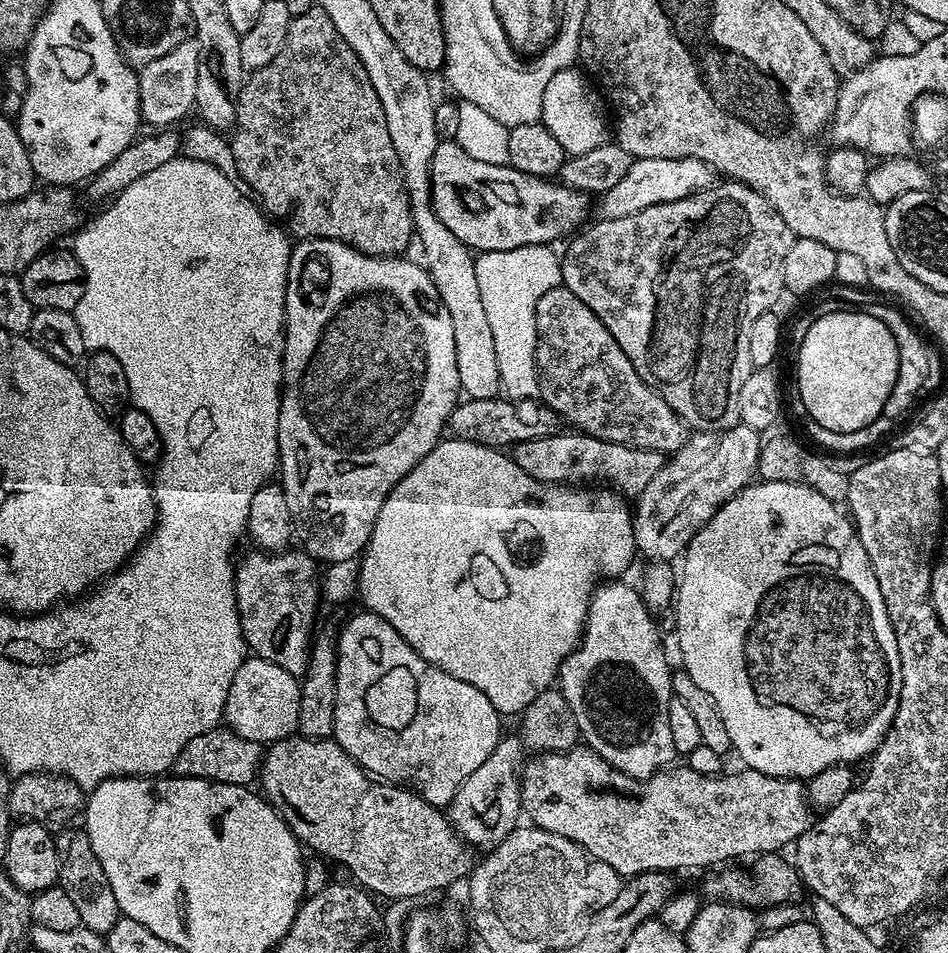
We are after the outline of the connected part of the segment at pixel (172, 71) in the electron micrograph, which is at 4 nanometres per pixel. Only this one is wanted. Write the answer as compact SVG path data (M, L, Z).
M189 38L174 46L170 54L162 54L162 58L154 58L154 62L139 69L140 115L145 125L176 126L172 124L178 123L188 111L193 111L200 66L200 44L196 39Z

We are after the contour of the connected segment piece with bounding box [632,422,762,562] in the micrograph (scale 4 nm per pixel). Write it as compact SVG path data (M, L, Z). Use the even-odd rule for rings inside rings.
M742 422L721 432L693 431L635 501L632 529L637 553L652 562L675 561L716 511L753 483L761 443L761 433Z

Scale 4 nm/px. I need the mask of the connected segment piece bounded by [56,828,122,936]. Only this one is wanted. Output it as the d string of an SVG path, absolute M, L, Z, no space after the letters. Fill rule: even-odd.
M80 828L61 831L56 836L56 849L59 862L58 886L66 889L74 906L77 907L81 927L106 936L122 918L122 913L106 872L102 870L102 864L90 844L87 832Z

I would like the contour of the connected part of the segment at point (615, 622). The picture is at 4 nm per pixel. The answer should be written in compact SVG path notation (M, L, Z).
M604 582L592 594L588 604L588 623L580 644L565 659L558 677L558 691L570 702L578 722L580 740L593 748L612 768L647 780L649 776L671 765L677 759L670 735L670 702L673 669L668 668L668 656L656 629L657 617L645 606L644 598L635 587L624 582Z

